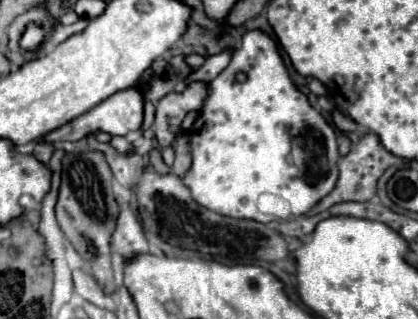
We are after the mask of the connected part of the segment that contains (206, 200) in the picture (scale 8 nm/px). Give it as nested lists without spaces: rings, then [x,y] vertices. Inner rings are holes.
[[[259,29],[247,31],[241,39],[241,47],[233,51],[233,57],[227,69],[223,69],[207,87],[209,87],[209,93],[203,103],[203,109],[199,111],[197,121],[189,129],[193,163],[183,177],[183,183],[189,187],[193,199],[199,205],[219,215],[269,223],[271,219],[277,219],[277,217],[271,217],[259,211],[257,207],[259,195],[271,193],[285,199],[295,219],[305,215],[313,205],[317,205],[325,195],[333,191],[339,177],[337,133],[325,121],[325,117],[317,109],[313,109],[307,95],[295,87],[285,67],[285,61],[279,53],[277,43],[267,33]],[[235,71],[245,71],[247,79],[243,83],[235,81]]]

